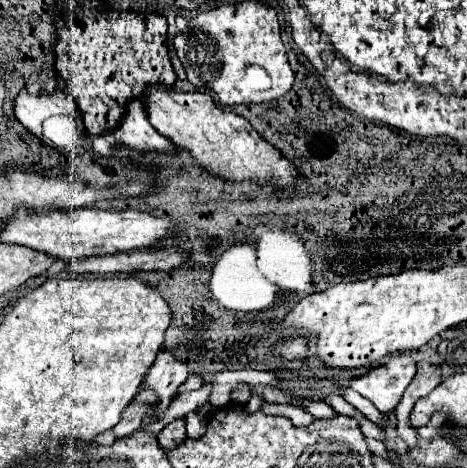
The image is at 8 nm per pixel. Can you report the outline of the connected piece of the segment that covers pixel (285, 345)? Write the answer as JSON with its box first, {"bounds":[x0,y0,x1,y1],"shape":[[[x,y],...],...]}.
{"bounds":[277,338,307,360],"shape":[[[293,338],[293,340],[287,340],[287,342],[279,342],[277,344],[277,354],[281,354],[281,356],[285,356],[285,358],[289,358],[289,360],[293,360],[293,358],[303,358],[305,356],[305,350],[307,350],[307,346],[305,346],[307,342],[303,340],[303,338]]]}

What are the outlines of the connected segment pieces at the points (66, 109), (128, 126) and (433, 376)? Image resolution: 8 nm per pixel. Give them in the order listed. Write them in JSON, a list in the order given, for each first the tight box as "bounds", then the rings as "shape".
[{"bounds":[15,88,79,140],"shape":[[[61,88],[55,90],[53,94],[37,94],[37,96],[21,92],[15,98],[17,120],[41,140],[43,140],[43,130],[41,130],[43,120],[47,120],[53,114],[79,116],[79,108],[77,108],[75,100]]]},{"bounds":[93,100,177,158],"shape":[[[131,100],[127,106],[127,114],[123,122],[109,134],[93,138],[93,152],[103,158],[113,158],[115,148],[123,146],[135,150],[139,154],[147,152],[165,152],[177,154],[177,148],[171,140],[161,136],[147,120],[147,110],[141,100]]]},{"bounds":[397,362,441,446],"shape":[[[419,362],[417,368],[419,368],[417,378],[415,378],[413,384],[403,392],[401,402],[399,402],[399,406],[397,406],[399,432],[401,432],[401,438],[403,438],[409,446],[415,444],[415,434],[409,430],[409,424],[407,424],[407,422],[409,422],[409,412],[411,412],[411,408],[413,408],[413,404],[415,404],[417,398],[429,394],[429,392],[441,382],[441,378],[439,378],[441,372],[439,372],[435,366],[431,366],[431,364],[427,364],[427,362]]]}]

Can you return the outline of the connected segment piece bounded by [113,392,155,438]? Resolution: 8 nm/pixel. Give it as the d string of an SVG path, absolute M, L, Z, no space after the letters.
M141 392L141 394L125 408L125 412L123 412L123 416L121 416L121 422L113 428L115 436L121 438L121 436L133 434L133 432L139 428L143 416L147 414L147 410L149 410L149 406L151 406L153 402L155 402L155 396L153 396L151 392Z

